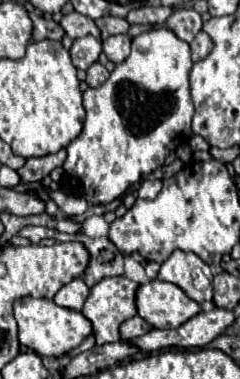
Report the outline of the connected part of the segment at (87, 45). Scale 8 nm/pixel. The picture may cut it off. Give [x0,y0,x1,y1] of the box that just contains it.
[70,36,102,70]

